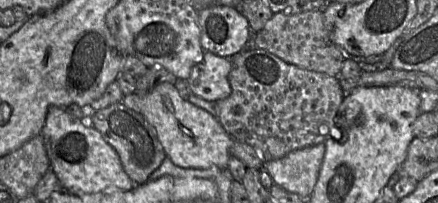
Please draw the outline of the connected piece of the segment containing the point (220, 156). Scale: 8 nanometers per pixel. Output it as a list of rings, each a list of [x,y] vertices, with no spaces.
[[[163,82],[146,93],[124,95],[123,103],[142,114],[154,127],[166,155],[175,165],[191,169],[227,169],[233,139],[215,116],[183,99],[174,84]]]

